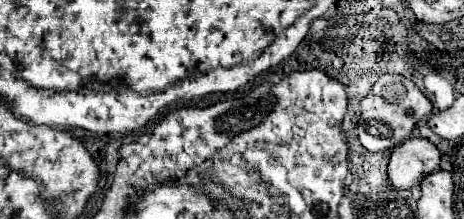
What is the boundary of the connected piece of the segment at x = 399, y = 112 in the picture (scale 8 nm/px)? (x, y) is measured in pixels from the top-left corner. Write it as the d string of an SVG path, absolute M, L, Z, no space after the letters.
M386 74L374 84L370 92L370 104L362 110L358 118L356 136L368 152L382 152L404 142L412 132L412 128L416 126L416 122L430 112L432 112L432 102L416 88L412 80L396 74Z

